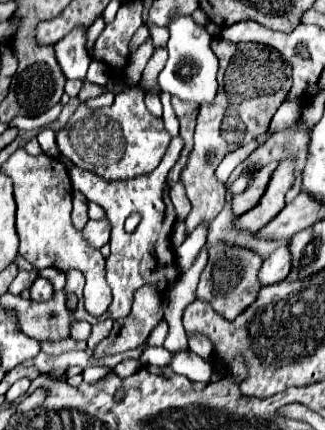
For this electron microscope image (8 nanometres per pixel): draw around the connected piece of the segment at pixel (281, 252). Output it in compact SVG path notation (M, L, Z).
M287 244L279 246L261 266L259 270L259 280L263 286L269 286L269 284L277 284L281 280L285 280L289 276L289 248Z

